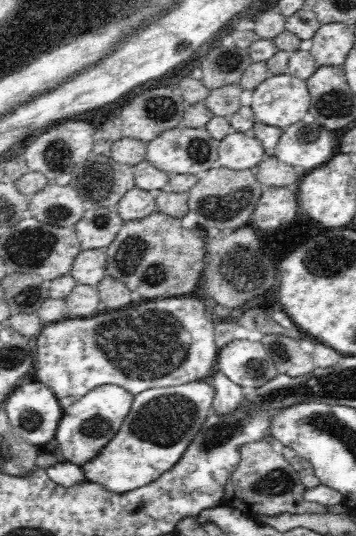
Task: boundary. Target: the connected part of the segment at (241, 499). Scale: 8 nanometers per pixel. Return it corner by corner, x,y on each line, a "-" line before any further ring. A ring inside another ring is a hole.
264,438
247,441
238,448
239,464
223,487
221,505
232,507
247,518
279,516
281,514
330,514
325,504
306,501
308,487
302,483
300,472
289,464
283,452
276,452

